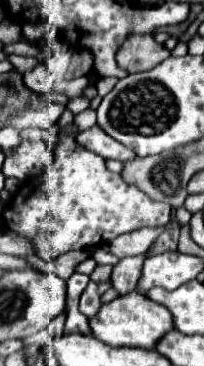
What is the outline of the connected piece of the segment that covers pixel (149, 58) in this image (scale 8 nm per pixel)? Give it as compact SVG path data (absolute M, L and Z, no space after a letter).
M135 36L121 46L117 54L117 62L127 72L145 72L169 58L171 52L153 40L153 36Z

